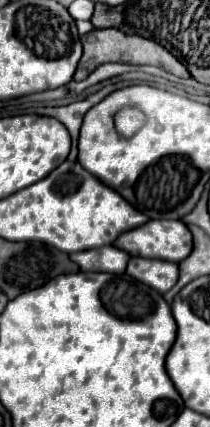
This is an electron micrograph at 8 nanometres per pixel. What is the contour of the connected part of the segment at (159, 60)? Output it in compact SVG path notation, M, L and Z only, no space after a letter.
M108 28L108 30L92 30L84 36L80 36L82 40L82 48L84 48L84 54L78 62L78 68L76 68L76 74L74 74L74 80L84 80L90 72L94 72L94 68L98 68L100 64L106 64L106 62L114 62L114 60L108 60L108 58L138 58L140 62L138 64L152 64L152 66L160 66L180 78L190 78L190 72L170 54L166 52L160 44L152 42L152 40L146 40L146 38L140 38L140 36L126 36L122 34L120 30L116 28Z

